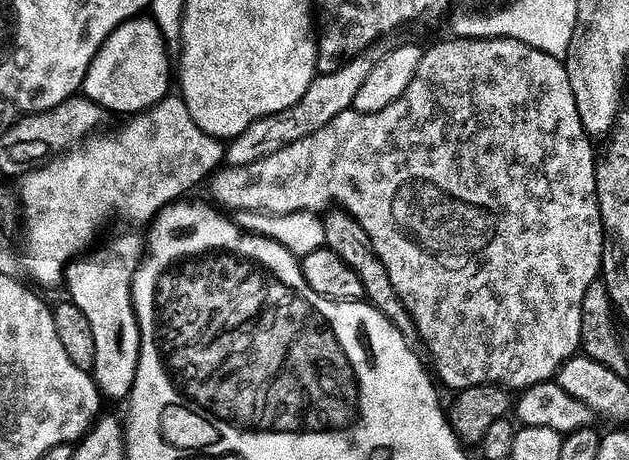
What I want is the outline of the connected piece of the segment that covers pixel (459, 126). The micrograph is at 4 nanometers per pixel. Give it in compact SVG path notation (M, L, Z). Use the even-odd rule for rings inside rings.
M458 38L450 40L451 42L439 42L435 47L428 49L423 55L420 67L417 68L416 75L413 76L412 83L409 88L395 103L389 104L383 111L376 114L363 114L357 109L347 110L325 128L321 128L319 132L315 132L305 139L297 140L285 148L281 148L275 155L269 155L265 159L259 159L253 164L245 167L235 167L228 165L226 168L220 169L218 173L210 179L211 194L216 198L214 201L220 207L226 208L231 212L240 212L248 210L253 213L263 213L269 215L282 215L293 213L305 213L318 215L320 212L330 211L332 208L338 207L340 210L347 211L359 222L361 228L368 233L369 240L378 258L387 258L386 266L391 266L391 272L388 274L393 282L393 288L403 290L403 294L407 294L407 303L405 308L411 314L418 330L418 337L422 339L425 346L435 346L435 353L439 354L439 358L443 358L443 362L433 368L437 375L438 381L451 389L451 392L460 390L468 390L474 386L501 386L512 392L522 392L531 386L539 385L542 382L550 382L559 373L564 363L574 355L580 353L583 344L583 329L581 328L581 312L583 311L583 301L585 300L585 292L589 288L587 285L587 270L579 270L579 266L575 266L575 258L555 258L555 250L559 250L559 246L563 246L563 238L567 238L567 234L563 234L563 226L567 226L567 218L563 218L563 214L551 214L551 210L563 210L563 202L559 202L559 198L563 198L563 194L591 194L591 182L575 182L575 178L591 178L597 169L597 153L591 148L592 141L585 127L581 122L581 115L577 110L577 101L574 100L572 85L569 82L569 72L564 63L555 59L551 55L547 55L537 48L530 47L529 44L518 42L515 39L499 38L499 39L473 39Z

